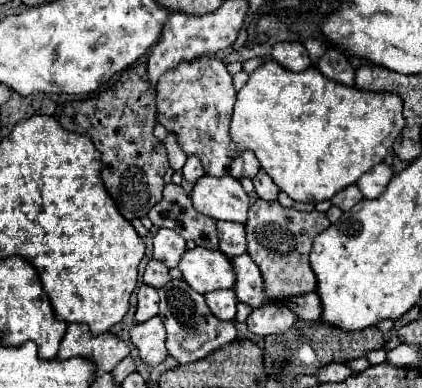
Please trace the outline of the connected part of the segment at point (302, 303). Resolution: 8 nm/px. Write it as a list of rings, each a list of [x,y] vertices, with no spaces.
[[[309,292],[309,294],[299,294],[299,296],[291,296],[291,298],[285,298],[283,304],[293,310],[293,314],[299,318],[299,320],[319,320],[321,318],[321,304],[319,304],[319,296],[315,292]]]

